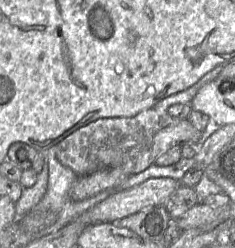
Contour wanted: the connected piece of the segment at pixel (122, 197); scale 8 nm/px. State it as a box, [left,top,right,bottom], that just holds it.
[75,178,180,226]

